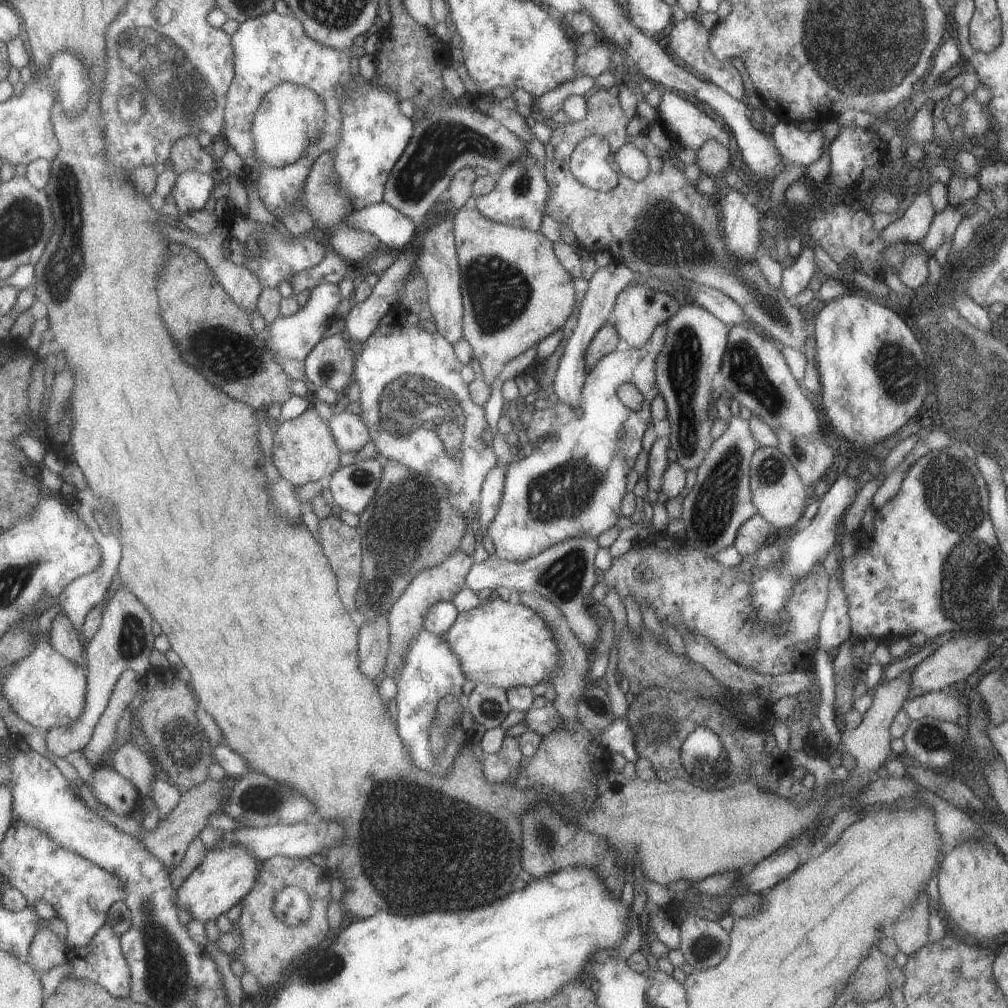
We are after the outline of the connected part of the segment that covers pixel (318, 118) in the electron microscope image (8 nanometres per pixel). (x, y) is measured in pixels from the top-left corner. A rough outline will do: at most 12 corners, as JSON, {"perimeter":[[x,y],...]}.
{"perimeter":[[281,83],[254,118],[261,165],[302,159],[325,131],[318,92]]}

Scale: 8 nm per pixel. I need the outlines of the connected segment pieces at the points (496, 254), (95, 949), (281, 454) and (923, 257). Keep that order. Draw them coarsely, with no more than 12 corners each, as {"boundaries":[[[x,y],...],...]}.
{"boundaries":[[[456,210],[461,336],[490,386],[563,328],[540,231]],[[102,922],[91,944],[69,951],[68,976],[117,999],[131,996],[121,937]],[[314,407],[274,425],[272,458],[297,487],[331,478],[341,448]],[[907,242],[897,278],[915,294],[927,282],[927,253]]]}

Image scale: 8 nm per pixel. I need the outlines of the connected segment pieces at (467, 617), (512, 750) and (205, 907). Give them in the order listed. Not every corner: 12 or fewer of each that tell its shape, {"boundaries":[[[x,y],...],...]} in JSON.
{"boundaries":[[[481,601],[445,637],[465,680],[549,679],[559,648],[527,606]],[[505,730],[497,753],[482,760],[489,784],[510,780],[520,769],[518,738]],[[212,850],[177,888],[203,924],[249,896],[263,861]]]}

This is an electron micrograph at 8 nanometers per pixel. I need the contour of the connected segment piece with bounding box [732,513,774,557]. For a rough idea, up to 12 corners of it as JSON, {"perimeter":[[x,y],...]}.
{"perimeter":[[757,513],[741,524],[732,547],[741,557],[766,545],[773,527]]}

